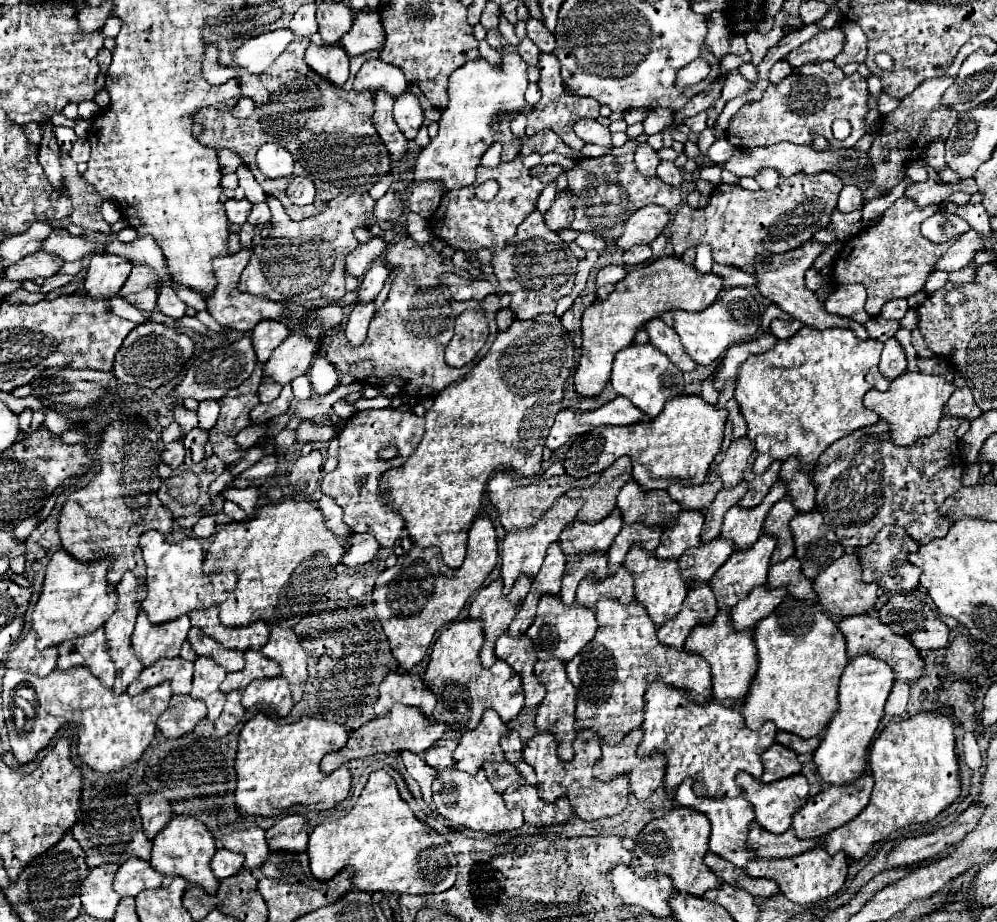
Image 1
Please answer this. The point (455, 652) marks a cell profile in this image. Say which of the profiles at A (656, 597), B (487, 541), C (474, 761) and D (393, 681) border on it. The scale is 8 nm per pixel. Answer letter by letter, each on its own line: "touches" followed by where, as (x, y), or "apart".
A: apart
B: touches (430, 648)
C: touches (481, 719)
D: touches (432, 694)

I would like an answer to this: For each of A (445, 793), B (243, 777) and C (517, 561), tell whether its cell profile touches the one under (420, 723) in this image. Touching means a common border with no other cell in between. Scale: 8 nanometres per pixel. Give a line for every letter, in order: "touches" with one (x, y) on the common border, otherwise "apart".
A: apart
B: touches (332, 753)
C: apart

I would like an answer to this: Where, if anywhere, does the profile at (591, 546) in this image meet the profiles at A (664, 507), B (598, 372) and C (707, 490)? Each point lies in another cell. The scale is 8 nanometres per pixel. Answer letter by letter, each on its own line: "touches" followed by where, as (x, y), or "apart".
A: touches (621, 515)
B: apart
C: apart

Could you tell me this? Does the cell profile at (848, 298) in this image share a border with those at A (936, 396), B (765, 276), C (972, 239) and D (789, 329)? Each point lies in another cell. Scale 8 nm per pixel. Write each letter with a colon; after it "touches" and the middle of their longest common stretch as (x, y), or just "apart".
A: apart
B: touches (840, 315)
C: apart
D: apart

